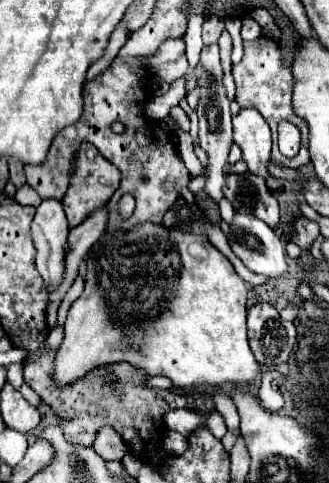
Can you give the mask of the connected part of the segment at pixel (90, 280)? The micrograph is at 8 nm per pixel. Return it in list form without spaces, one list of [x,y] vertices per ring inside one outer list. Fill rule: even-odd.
[[[142,222],[142,226],[134,226],[134,230],[128,230],[128,232],[116,230],[112,234],[104,234],[104,238],[106,240],[100,238],[90,248],[90,254],[86,260],[84,292],[68,310],[66,336],[58,348],[58,356],[56,356],[56,382],[58,384],[70,384],[76,378],[82,378],[92,368],[96,368],[100,364],[114,364],[114,362],[128,362],[136,368],[146,370],[152,376],[166,376],[174,382],[174,388],[188,388],[188,386],[200,386],[200,384],[220,386],[224,382],[248,384],[248,382],[256,382],[260,378],[258,364],[252,356],[252,350],[250,350],[248,338],[246,338],[246,284],[236,274],[232,262],[224,254],[220,254],[204,236],[182,234],[182,230],[166,230],[166,226],[162,226],[162,224]]]

